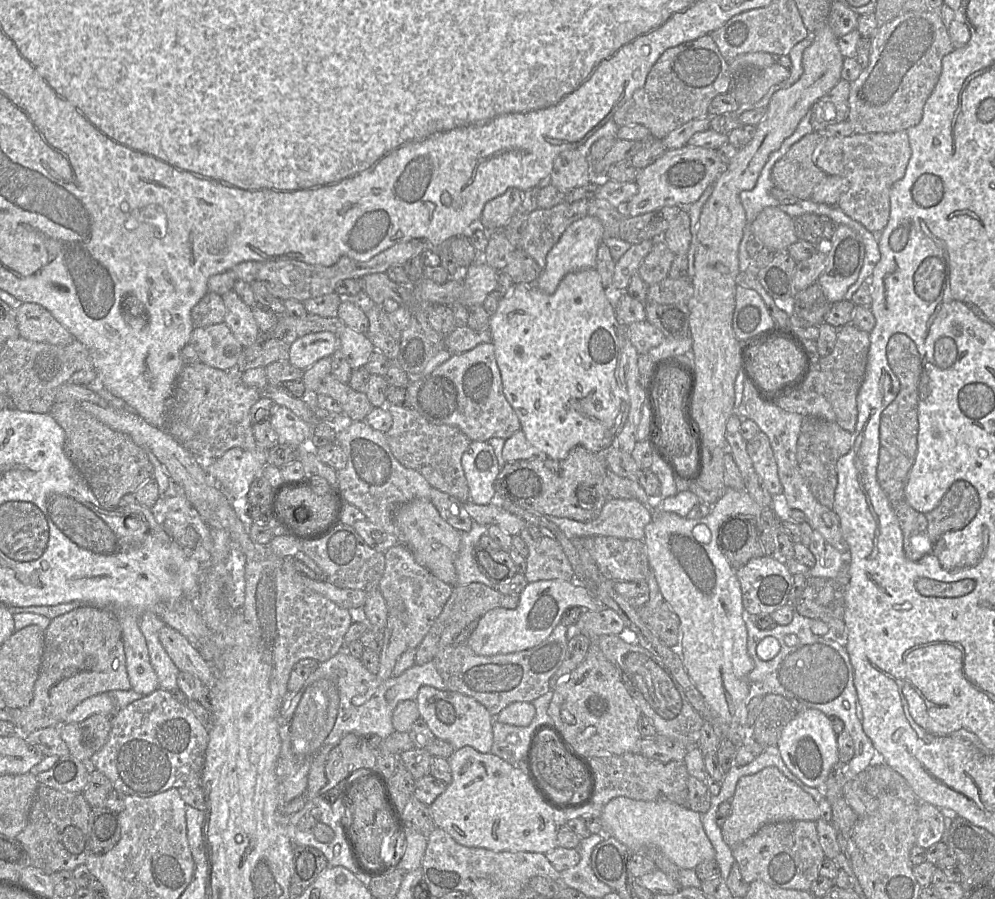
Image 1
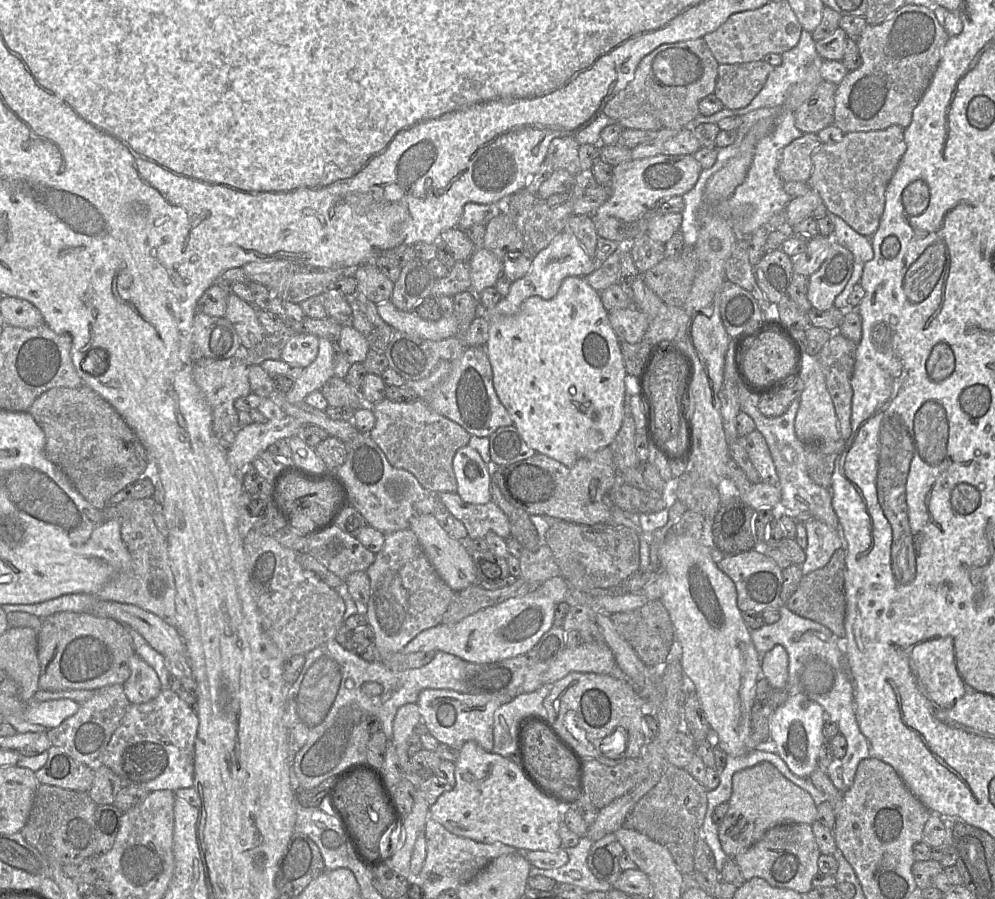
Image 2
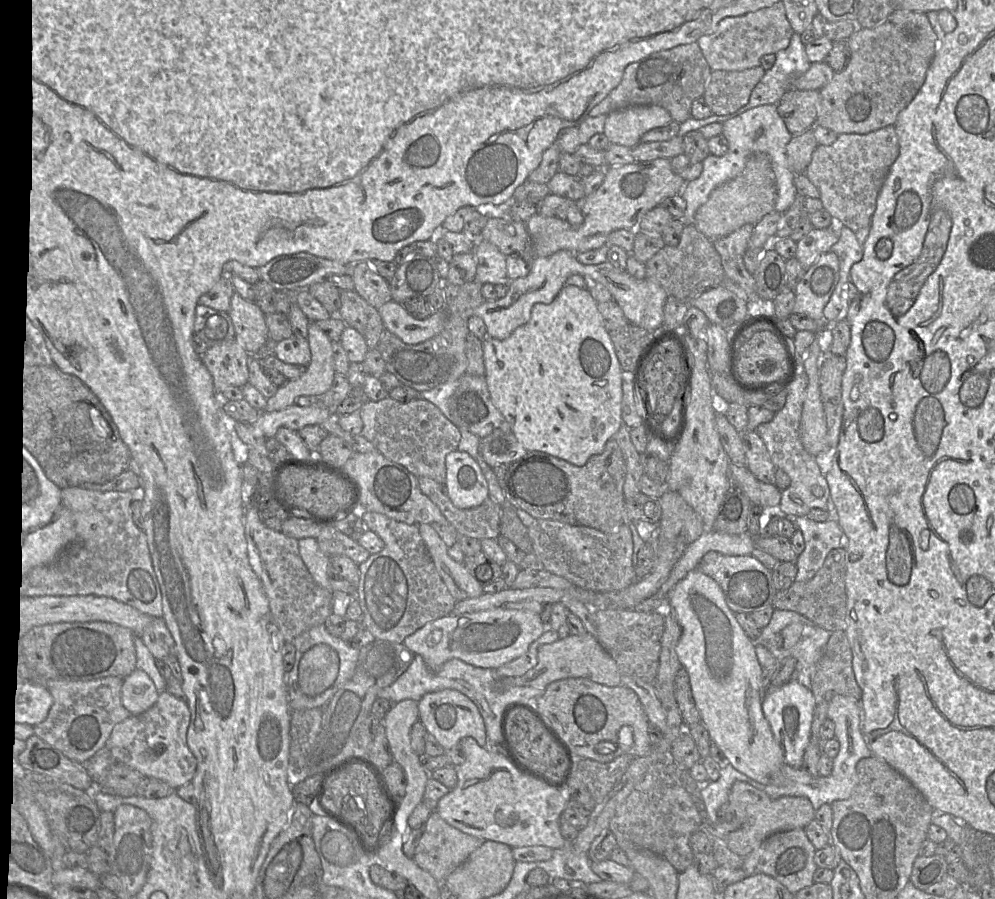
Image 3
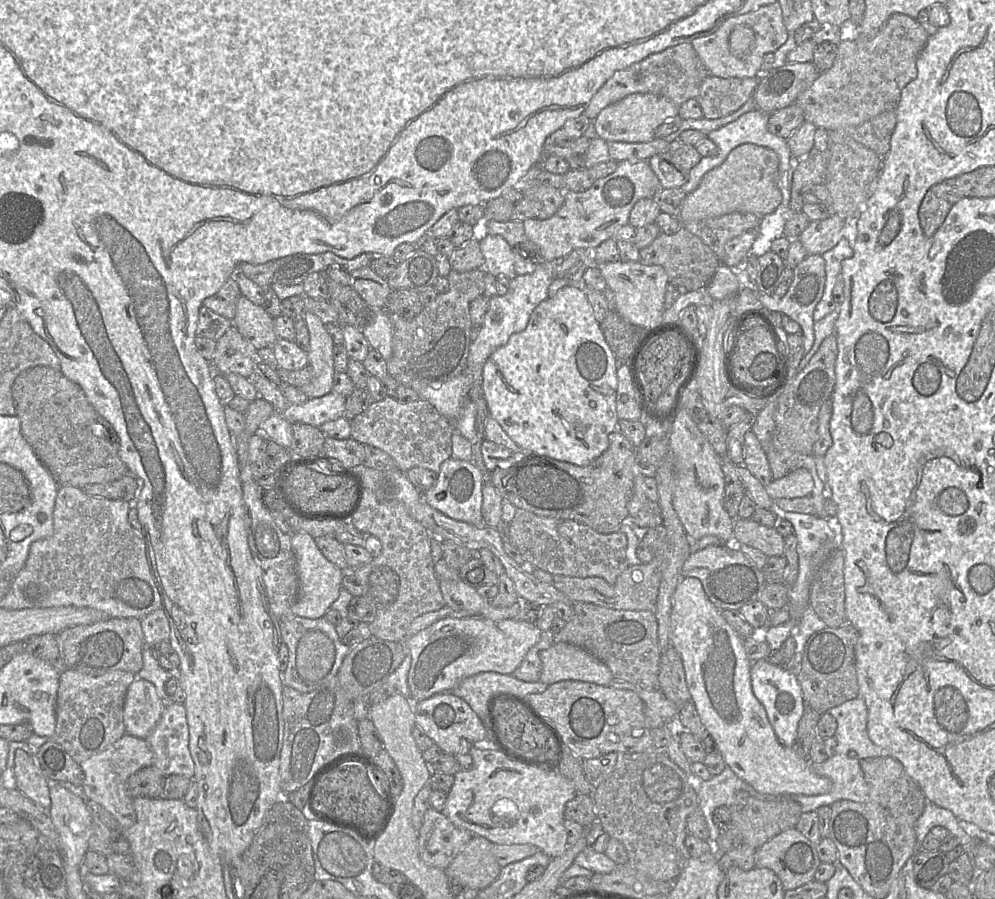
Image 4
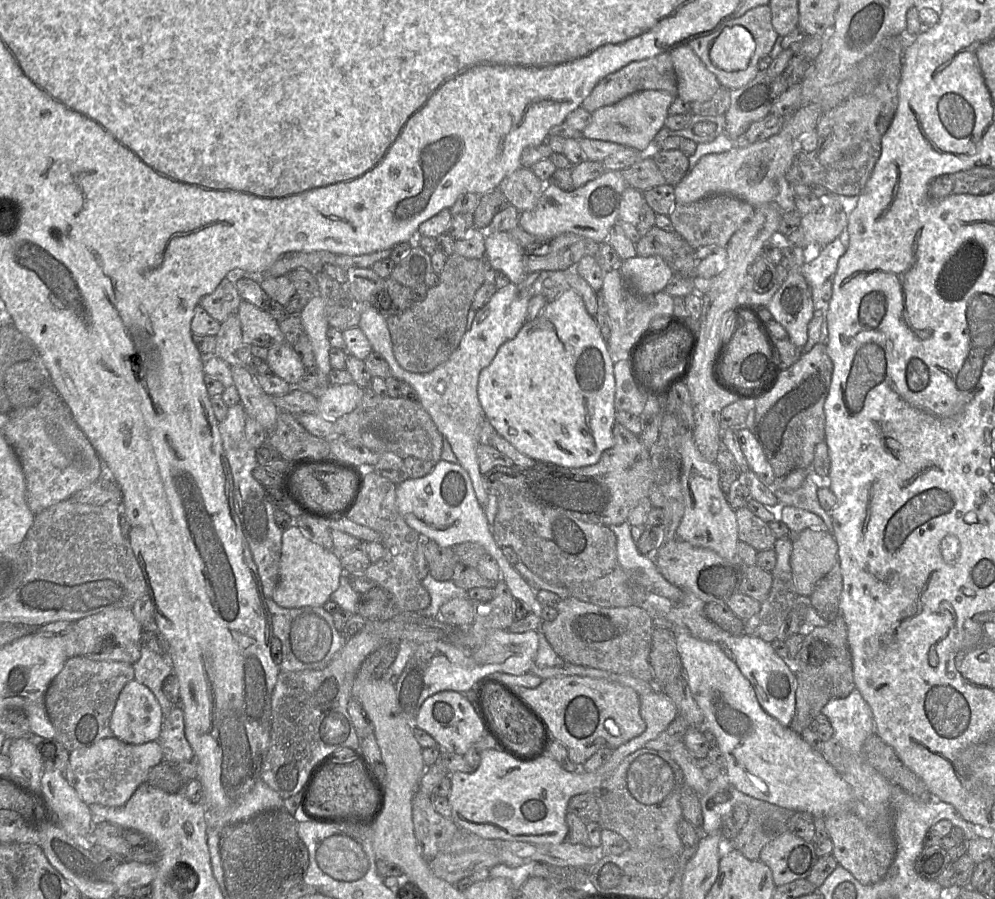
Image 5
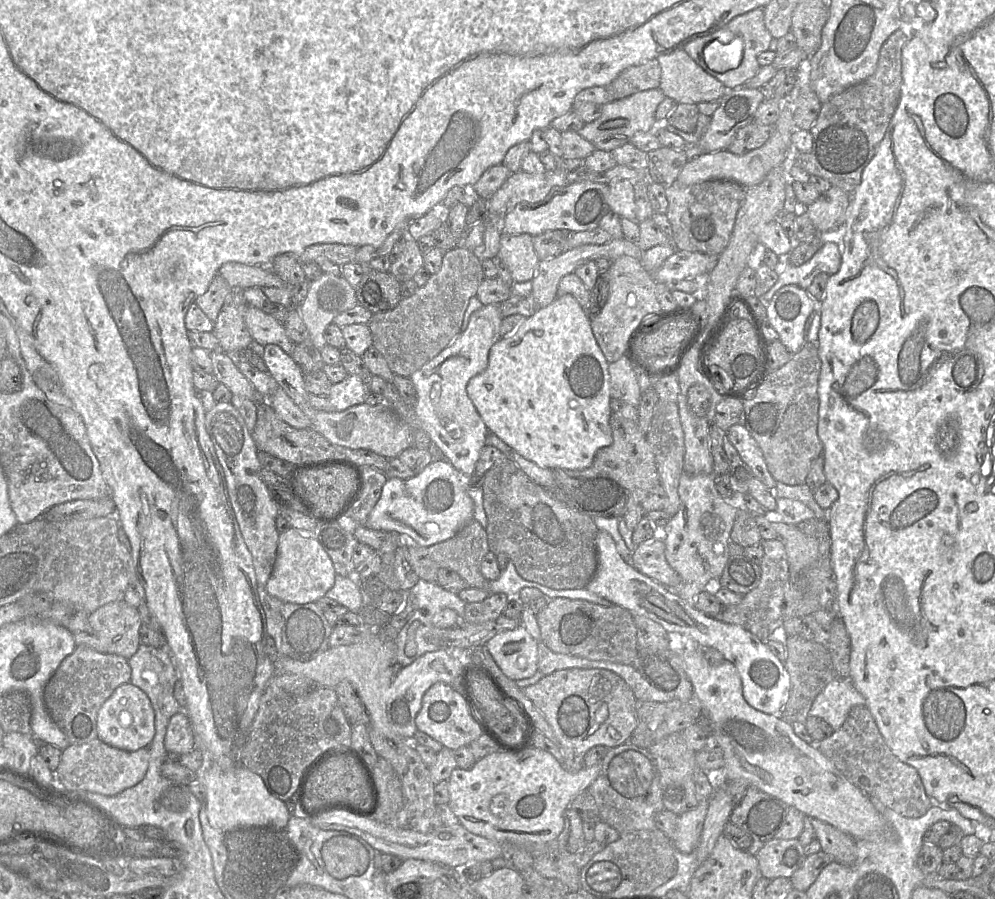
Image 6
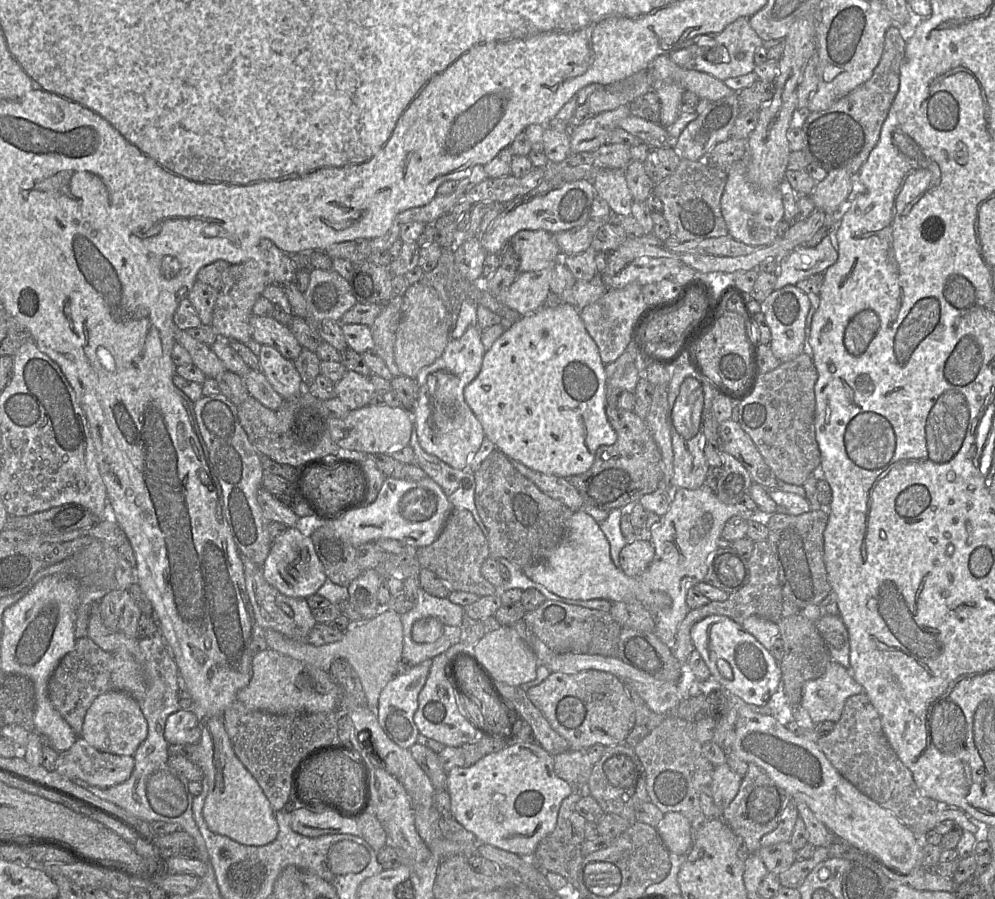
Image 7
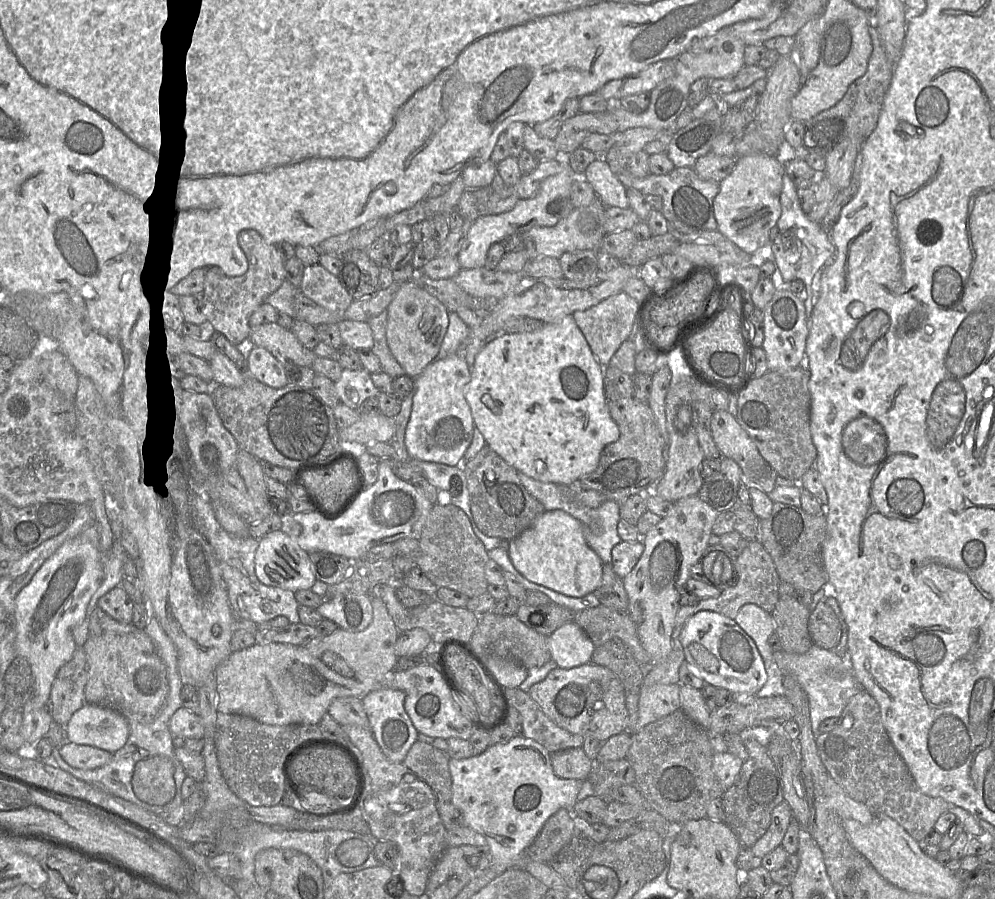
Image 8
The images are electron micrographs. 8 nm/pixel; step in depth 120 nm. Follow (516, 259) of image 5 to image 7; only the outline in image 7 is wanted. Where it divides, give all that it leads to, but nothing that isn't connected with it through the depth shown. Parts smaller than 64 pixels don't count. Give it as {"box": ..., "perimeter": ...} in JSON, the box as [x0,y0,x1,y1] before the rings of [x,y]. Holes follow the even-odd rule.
{"box":[511,230,561,272],"perimeter":[[[522,230],[511,239],[519,255],[519,272],[529,272],[551,267],[561,259],[560,249],[553,234],[544,230]]]}

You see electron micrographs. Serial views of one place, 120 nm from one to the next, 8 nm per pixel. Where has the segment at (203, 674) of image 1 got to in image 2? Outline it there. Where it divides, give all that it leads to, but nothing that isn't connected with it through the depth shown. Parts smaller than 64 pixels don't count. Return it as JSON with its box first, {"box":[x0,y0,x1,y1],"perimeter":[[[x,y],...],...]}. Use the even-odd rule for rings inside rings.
{"box":[92,601,185,655],"perimeter":[[[101,601],[92,615],[111,618],[134,629],[161,655],[185,653],[185,644],[178,630],[159,616],[138,606]]]}

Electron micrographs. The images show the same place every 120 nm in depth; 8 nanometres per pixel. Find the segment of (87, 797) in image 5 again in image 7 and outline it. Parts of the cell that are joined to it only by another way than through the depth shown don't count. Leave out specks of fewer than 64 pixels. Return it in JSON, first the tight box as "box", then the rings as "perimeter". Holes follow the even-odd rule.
{"box":[56,737,134,788],"perimeter":[[[77,737],[68,750],[59,752],[56,771],[71,781],[78,778],[91,786],[108,788],[125,782],[134,764],[133,756],[100,752]]]}

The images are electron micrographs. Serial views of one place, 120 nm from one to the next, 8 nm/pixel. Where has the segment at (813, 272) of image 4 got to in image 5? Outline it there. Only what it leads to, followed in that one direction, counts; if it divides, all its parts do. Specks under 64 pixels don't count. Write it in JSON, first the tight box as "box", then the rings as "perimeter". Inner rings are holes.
{"box":[766,232,819,348],"perimeter":[[[779,232],[774,234],[769,242],[777,243],[783,253],[783,257],[787,258],[790,262],[790,270],[786,280],[766,307],[771,312],[774,320],[786,329],[790,341],[795,346],[803,348],[808,338],[808,323],[812,319],[815,309],[811,288],[802,275],[801,268],[805,263],[809,263],[819,254],[819,249],[803,249],[795,246],[788,240],[787,236]]]}

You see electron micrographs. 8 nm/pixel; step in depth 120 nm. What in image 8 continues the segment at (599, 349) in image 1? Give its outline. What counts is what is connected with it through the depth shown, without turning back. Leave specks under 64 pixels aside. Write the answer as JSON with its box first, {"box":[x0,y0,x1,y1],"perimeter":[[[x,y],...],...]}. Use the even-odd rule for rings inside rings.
{"box":[464,315,620,485],"perimeter":[[[567,315],[557,322],[544,324],[529,333],[501,333],[486,339],[484,346],[475,357],[471,368],[470,380],[464,387],[466,399],[472,414],[474,427],[483,435],[486,444],[517,472],[545,483],[570,485],[590,473],[597,467],[602,449],[619,439],[620,432],[607,408],[604,396],[604,367],[593,355],[590,346],[572,315]]]}

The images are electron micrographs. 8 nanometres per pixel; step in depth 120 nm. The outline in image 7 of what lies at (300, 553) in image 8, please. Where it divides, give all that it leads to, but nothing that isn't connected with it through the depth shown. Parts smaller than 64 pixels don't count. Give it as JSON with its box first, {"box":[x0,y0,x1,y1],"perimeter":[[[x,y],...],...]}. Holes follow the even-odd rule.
{"box":[262,527,327,598],"perimeter":[[[297,527],[287,530],[272,540],[269,554],[262,566],[264,579],[282,594],[293,598],[308,598],[317,594],[327,579],[324,566],[314,549],[309,536]]]}

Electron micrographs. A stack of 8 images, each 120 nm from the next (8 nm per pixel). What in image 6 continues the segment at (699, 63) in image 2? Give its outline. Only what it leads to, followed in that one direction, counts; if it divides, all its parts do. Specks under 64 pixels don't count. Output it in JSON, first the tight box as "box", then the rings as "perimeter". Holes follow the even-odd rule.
{"box":[573,59,661,106],"perimeter":[[[656,59],[623,70],[613,81],[602,86],[581,90],[574,98],[573,106],[586,102],[606,104],[628,97],[639,91],[658,88],[661,67]]]}

